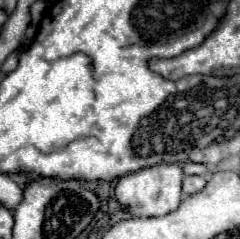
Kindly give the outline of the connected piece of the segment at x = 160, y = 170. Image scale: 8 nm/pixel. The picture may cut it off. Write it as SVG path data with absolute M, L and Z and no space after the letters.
M160 163L156 167L146 167L136 173L120 177L116 183L114 195L122 211L128 211L132 217L160 217L172 213L182 201L182 167L176 163Z

